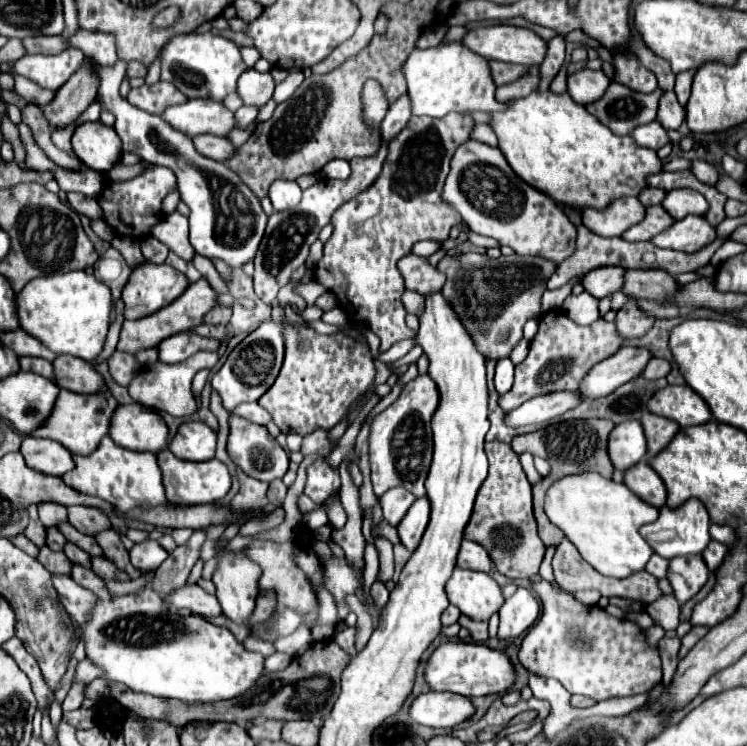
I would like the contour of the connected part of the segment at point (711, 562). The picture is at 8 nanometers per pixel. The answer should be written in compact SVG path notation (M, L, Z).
M711 541L707 551L703 551L703 559L711 571L715 571L723 563L725 555L727 555L727 545L723 545L719 541Z

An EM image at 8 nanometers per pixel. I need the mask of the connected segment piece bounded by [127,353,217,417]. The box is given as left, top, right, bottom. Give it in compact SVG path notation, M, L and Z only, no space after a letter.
M195 353L191 359L183 361L183 363L177 363L177 365L165 365L161 361L153 363L153 365L147 365L143 367L135 377L133 381L129 383L129 395L133 401L137 403L143 403L145 407L149 409L161 409L169 415L177 415L177 417L187 417L191 413L195 413L195 407L197 407L197 401L191 393L191 381L193 381L193 375L203 369L203 367L213 367L217 361L217 355L215 353Z

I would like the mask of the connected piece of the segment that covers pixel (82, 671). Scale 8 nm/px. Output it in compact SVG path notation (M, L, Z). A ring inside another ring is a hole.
M83 659L77 667L77 675L75 675L75 681L83 681L83 683L91 683L93 679L97 677L103 677L103 671L99 671L95 667L95 663L91 663L89 659Z

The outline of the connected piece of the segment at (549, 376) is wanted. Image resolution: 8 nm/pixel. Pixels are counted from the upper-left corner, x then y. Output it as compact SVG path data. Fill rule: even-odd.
M561 309L547 311L539 317L539 331L531 341L527 359L515 367L513 389L501 395L499 405L505 411L513 411L515 407L523 405L533 397L547 395L553 391L565 391L565 389L573 391L579 387L579 383L593 365L617 353L621 345L623 345L623 337L615 331L615 325L605 321L603 317L597 319L593 325L583 327L567 319L565 311Z

